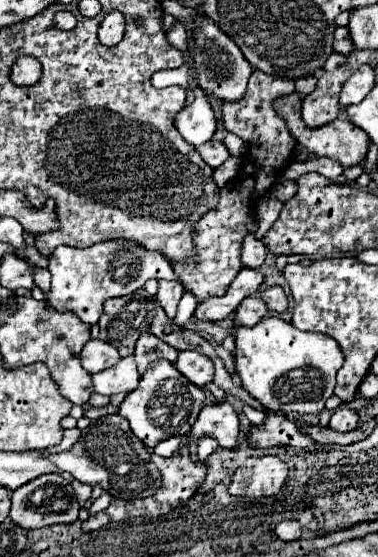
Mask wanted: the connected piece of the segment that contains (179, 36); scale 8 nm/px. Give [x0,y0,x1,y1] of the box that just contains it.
[166,21,186,53]

